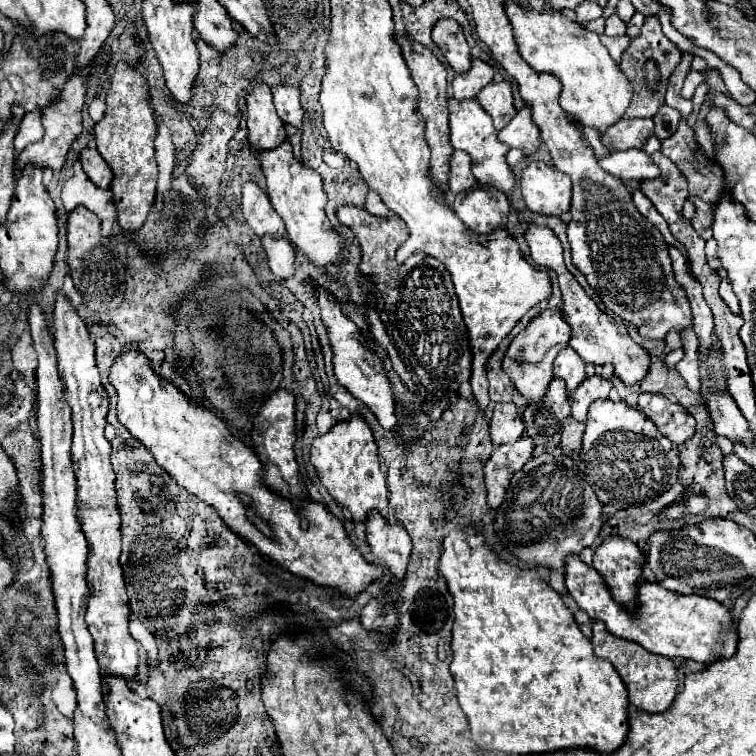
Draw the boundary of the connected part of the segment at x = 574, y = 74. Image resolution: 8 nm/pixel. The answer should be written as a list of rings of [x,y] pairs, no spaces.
[[[507,2],[505,12],[513,26],[513,36],[523,60],[533,70],[551,72],[561,80],[561,108],[565,112],[577,118],[577,122],[581,122],[583,126],[595,128],[599,136],[603,136],[611,124],[621,120],[631,102],[633,86],[619,70],[617,62],[609,56],[607,48],[601,44],[595,32],[581,28],[565,14],[553,10],[549,14],[533,12],[529,8]]]

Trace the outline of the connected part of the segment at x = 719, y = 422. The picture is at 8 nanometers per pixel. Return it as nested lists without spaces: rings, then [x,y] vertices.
[[[711,394],[709,414],[713,418],[717,436],[725,436],[731,442],[741,442],[743,446],[753,446],[749,424],[729,394]]]

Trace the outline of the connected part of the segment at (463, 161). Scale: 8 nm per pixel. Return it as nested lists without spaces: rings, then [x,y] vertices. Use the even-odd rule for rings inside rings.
[[[455,150],[453,152],[453,160],[451,160],[451,178],[449,178],[449,190],[453,194],[471,190],[475,186],[475,178],[471,174],[471,162],[469,162],[469,154]]]

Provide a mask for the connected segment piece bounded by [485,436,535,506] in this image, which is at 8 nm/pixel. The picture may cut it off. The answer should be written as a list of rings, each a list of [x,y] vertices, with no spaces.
[[[519,438],[511,446],[497,446],[485,464],[485,484],[487,484],[487,502],[489,506],[501,506],[505,500],[509,482],[517,470],[525,466],[533,458],[533,438]]]

